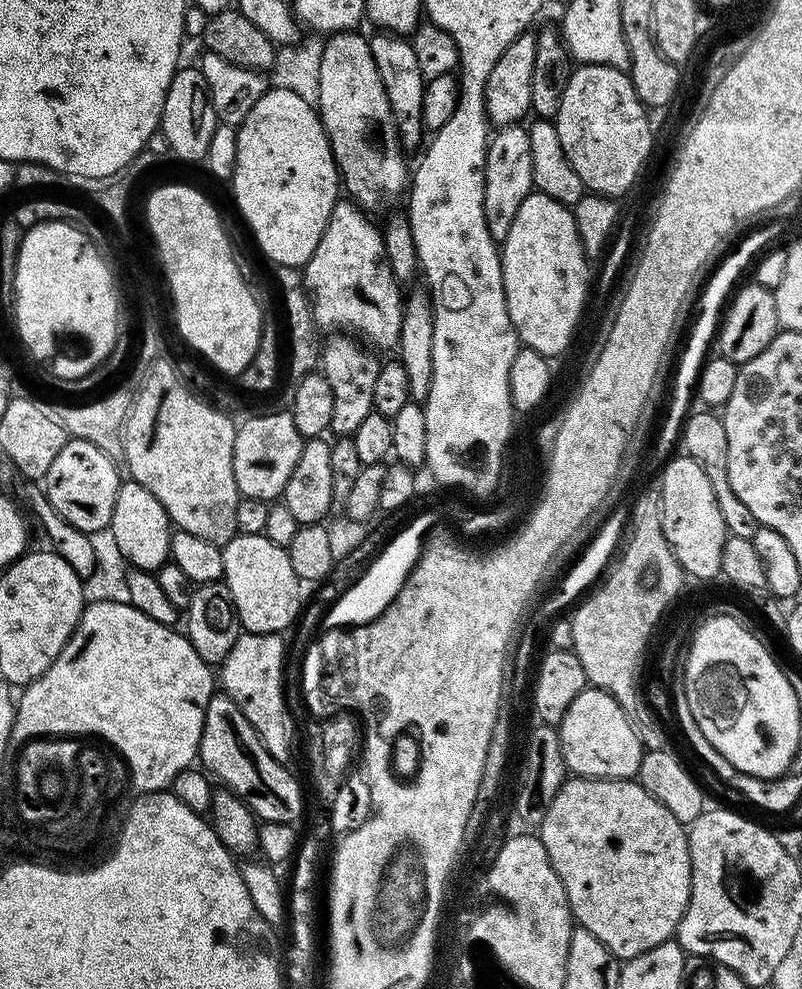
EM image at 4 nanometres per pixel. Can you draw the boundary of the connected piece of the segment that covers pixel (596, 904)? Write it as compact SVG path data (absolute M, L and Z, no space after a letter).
M568 778L565 779L564 785L558 790L558 794L554 798L554 802L550 802L550 806L546 810L544 820L538 826L538 835L542 846L546 846L546 854L550 858L550 862L554 866L554 870L558 874L558 878L562 882L562 886L566 890L566 898L568 899L568 905L572 911L573 921L579 927L590 930L590 934L594 934L594 938L598 938L598 942L602 942L602 946L606 946L606 950L610 950L612 955L617 960L623 962L626 960L632 960L638 954L646 954L646 950L654 950L654 946L658 946L662 942L673 939L676 935L676 927L682 922L682 918L686 914L686 906L690 902L690 890L692 889L692 867L690 866L690 850L688 849L688 834L685 825L678 822L678 818L674 818L674 814L670 814L670 810L666 810L666 806L662 806L662 802L658 802L658 798L654 798L643 788L635 779L631 780L594 780L591 778Z

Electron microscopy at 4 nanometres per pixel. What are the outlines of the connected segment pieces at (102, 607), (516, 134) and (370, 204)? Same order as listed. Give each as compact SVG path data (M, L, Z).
M112 601L89 603L80 616L78 626L66 642L66 646L62 646L58 658L54 658L52 665L37 680L27 685L21 691L24 693L18 696L16 721L12 727L13 740L29 736L34 732L104 732L104 736L108 736L108 740L116 740L116 744L120 744L120 748L124 748L124 752L128 752L128 760L132 760L132 768L136 768L136 780L140 780L140 784L144 784L145 794L156 792L156 784L160 784L167 789L174 782L178 773L193 767L197 763L200 755L200 739L202 738L206 706L214 694L214 688L212 688L213 669L200 657L198 650L194 650L194 646L188 641L187 635L183 631L176 631L175 627L159 624L152 618L147 617L146 614L130 603L119 604Z
M523 123L506 124L497 127L488 141L488 151L484 153L484 197L482 198L482 214L486 214L486 230L490 230L490 238L503 242L506 234L510 234L510 225L522 202L534 190L534 158L531 157L531 134Z
M353 30L350 32L334 32L331 33L324 40L324 49L322 50L322 64L321 64L321 73L319 75L319 85L318 85L318 115L320 120L324 123L324 130L328 134L328 141L332 147L332 157L336 160L336 167L340 169L340 178L342 181L342 188L345 193L348 192L353 201L359 207L367 210L369 213L376 212L379 208L388 208L391 209L396 199L403 197L405 195L406 189L410 184L410 164L404 161L404 155L406 155L406 149L400 138L400 130L398 127L398 121L394 118L392 113L392 107L390 106L390 98L386 98L386 86L382 82L382 78L378 74L378 66L374 66L374 54L370 50L368 45L369 37L359 36L359 31Z

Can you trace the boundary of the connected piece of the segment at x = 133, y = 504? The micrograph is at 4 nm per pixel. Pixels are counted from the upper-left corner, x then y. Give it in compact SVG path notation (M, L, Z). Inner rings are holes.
M131 478L121 483L118 498L114 498L114 514L110 527L120 551L131 567L147 570L159 570L164 567L170 556L174 528L162 502L158 502L158 498L154 498L154 494L146 490L146 486Z

